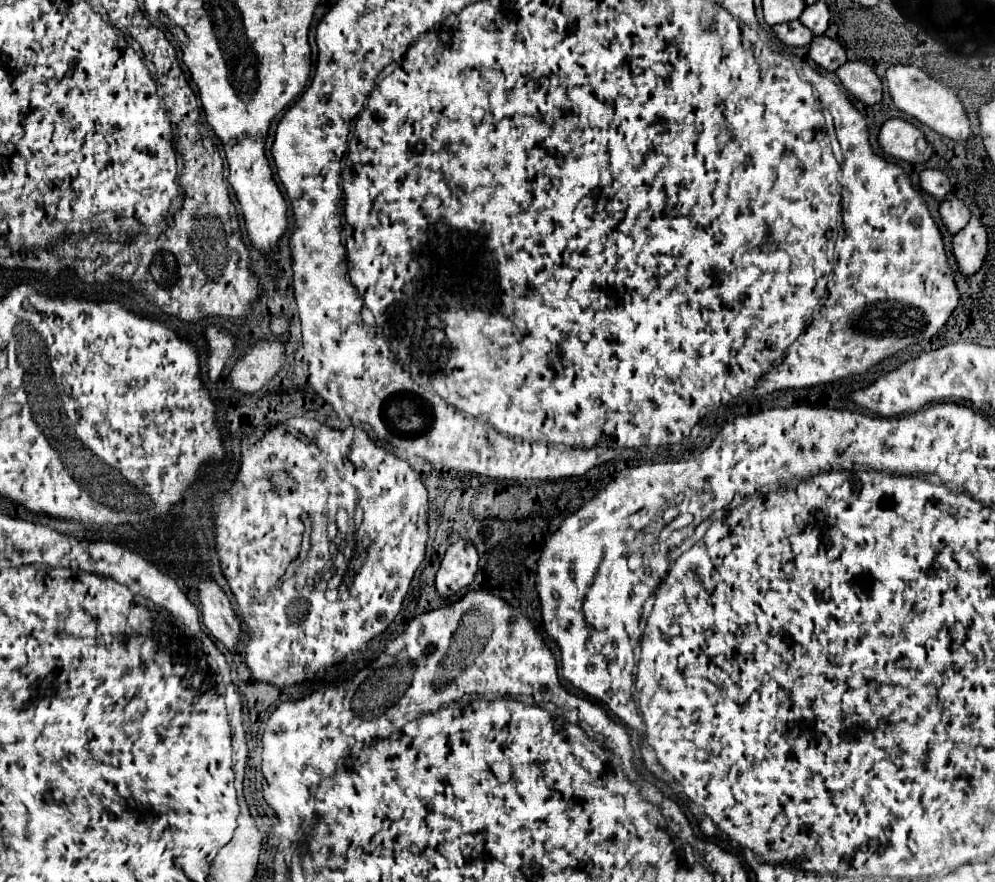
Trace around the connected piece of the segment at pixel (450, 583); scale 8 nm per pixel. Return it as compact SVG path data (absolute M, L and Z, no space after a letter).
M468 540L454 542L440 564L436 574L436 592L442 598L450 598L474 582L478 572L478 552Z

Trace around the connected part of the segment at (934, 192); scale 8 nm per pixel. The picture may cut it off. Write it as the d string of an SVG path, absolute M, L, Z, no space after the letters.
M924 168L920 172L920 190L930 194L934 200L944 200L944 196L950 190L950 182L948 182L948 178L942 172Z

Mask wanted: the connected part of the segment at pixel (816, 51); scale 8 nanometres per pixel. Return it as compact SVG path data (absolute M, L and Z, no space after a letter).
M818 36L810 44L810 58L824 70L836 72L846 62L844 48L828 36Z

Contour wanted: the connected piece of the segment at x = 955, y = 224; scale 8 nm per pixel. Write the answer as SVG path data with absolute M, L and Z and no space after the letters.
M954 198L954 200L944 200L944 202L940 204L938 212L940 212L940 218L942 218L948 234L960 232L960 230L968 224L968 220L970 220L968 208L964 206L964 202L960 202L960 200L956 200L956 198Z

